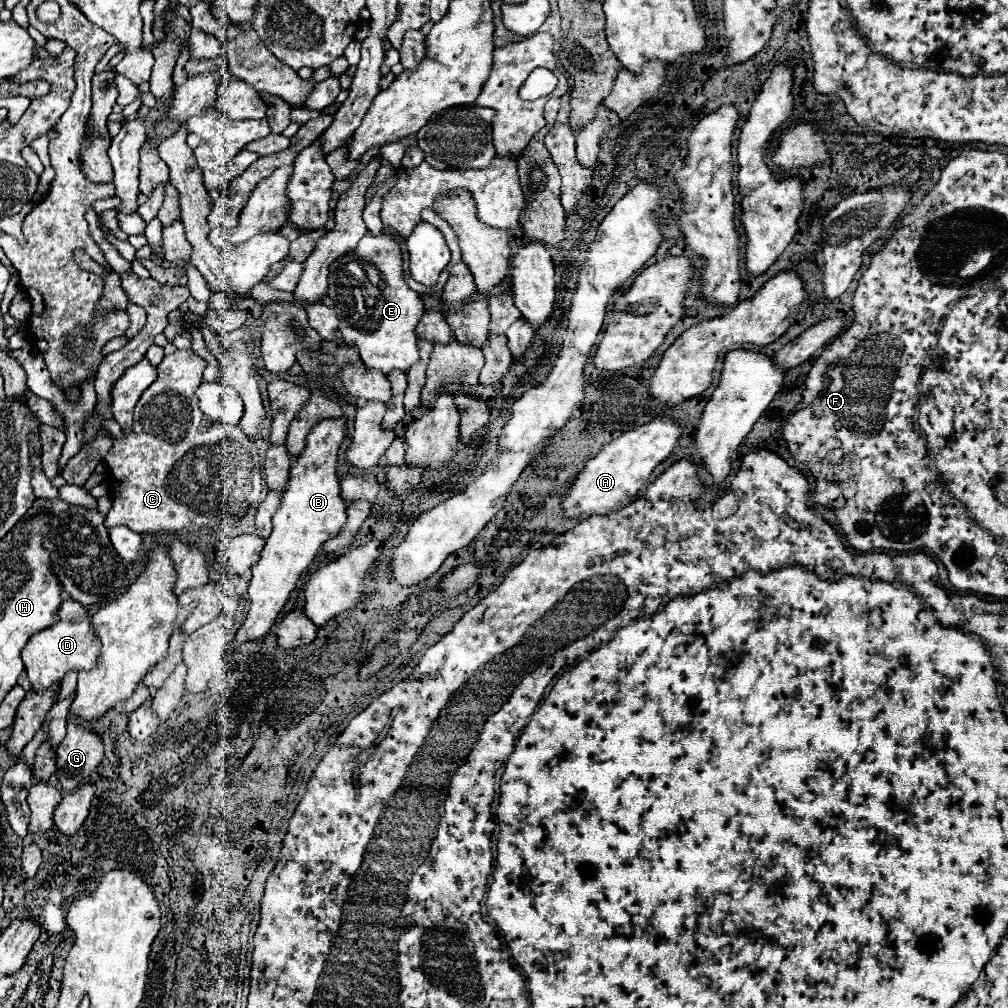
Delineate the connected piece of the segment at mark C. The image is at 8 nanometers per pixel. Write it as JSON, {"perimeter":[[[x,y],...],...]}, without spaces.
{"perimeter":[[[176,351],[172,355],[166,355],[162,359],[162,363],[158,365],[158,379],[156,383],[152,383],[152,387],[148,387],[148,391],[144,391],[144,395],[140,397],[140,401],[134,407],[134,425],[132,425],[132,435],[124,435],[122,439],[114,439],[112,449],[108,451],[108,455],[104,457],[106,465],[108,465],[108,475],[110,475],[110,497],[112,497],[112,509],[106,515],[106,527],[118,527],[118,525],[126,525],[136,533],[170,533],[174,537],[184,537],[188,543],[198,543],[200,535],[218,535],[218,533],[228,533],[230,537],[234,537],[240,519],[248,513],[250,505],[256,503],[260,499],[262,493],[262,471],[260,471],[260,463],[258,463],[258,449],[254,445],[254,441],[250,441],[244,431],[240,427],[234,425],[222,425],[222,423],[212,423],[212,419],[208,419],[200,407],[198,407],[198,399],[194,395],[196,387],[200,387],[202,383],[202,373],[206,369],[206,361],[200,359],[198,355],[190,353],[190,351]]]}

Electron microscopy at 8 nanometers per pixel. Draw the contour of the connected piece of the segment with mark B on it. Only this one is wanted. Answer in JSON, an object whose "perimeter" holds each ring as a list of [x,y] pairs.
{"perimeter":[[[344,417],[334,421],[320,421],[306,437],[304,451],[292,463],[286,493],[272,519],[272,533],[262,549],[260,561],[252,567],[252,579],[248,587],[252,605],[248,619],[232,641],[232,651],[244,643],[262,639],[272,629],[278,613],[290,599],[290,593],[296,589],[296,581],[314,561],[322,543],[336,537],[346,523],[348,505],[344,505],[340,499],[340,483],[336,477],[336,457],[344,439],[344,421]]]}

